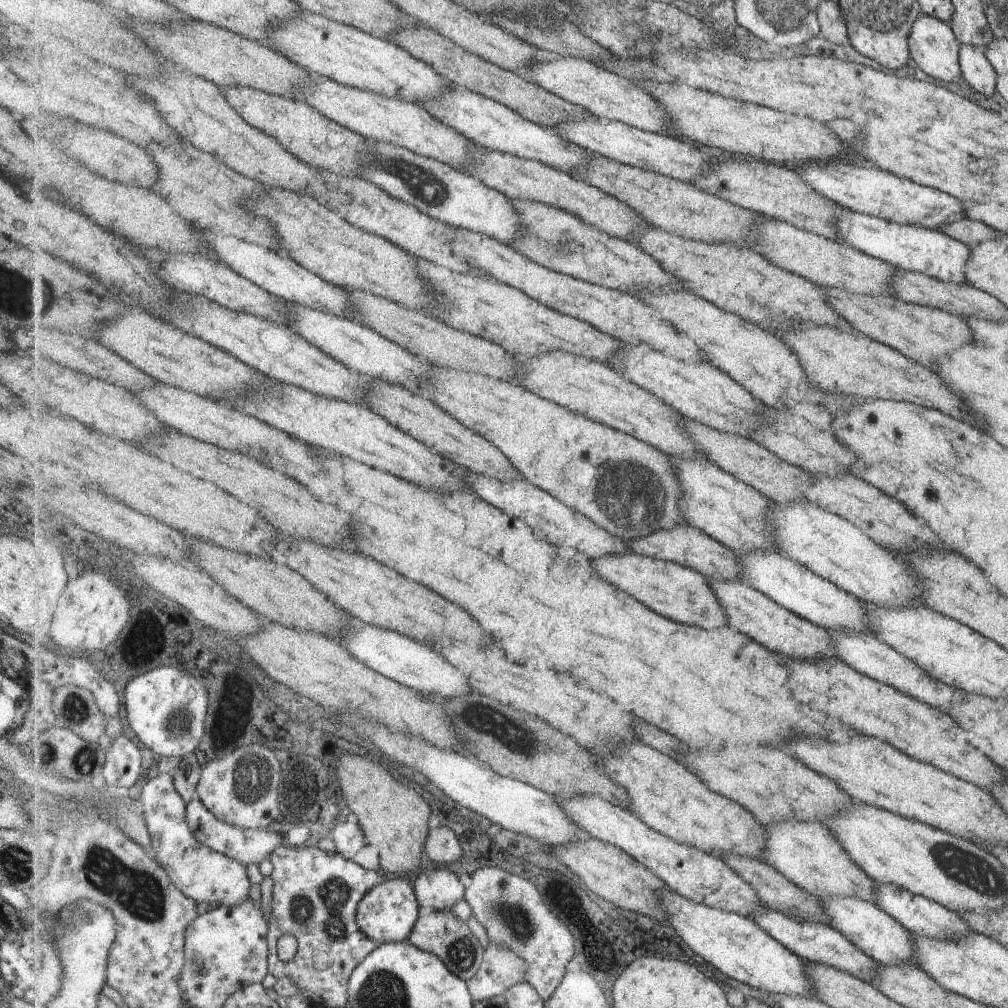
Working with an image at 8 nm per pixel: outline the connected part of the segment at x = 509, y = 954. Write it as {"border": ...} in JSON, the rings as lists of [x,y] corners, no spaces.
{"border":[[[490,942],[479,972],[468,984],[471,984],[471,992],[477,1001],[505,995],[511,988],[524,982],[527,982],[527,962],[511,948]]]}

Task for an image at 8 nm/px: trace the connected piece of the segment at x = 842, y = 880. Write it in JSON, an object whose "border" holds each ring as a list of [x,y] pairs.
{"border":[[[790,820],[785,822],[773,822],[766,826],[767,828],[767,848],[763,852],[765,862],[777,872],[783,872],[789,880],[793,880],[801,888],[806,889],[816,898],[828,899],[839,898],[839,896],[855,897],[867,902],[875,902],[875,888],[878,886],[876,882],[855,860],[851,860],[851,854],[847,852],[847,848],[843,846],[843,842],[835,836],[835,832],[831,832],[826,824],[818,822],[801,822],[801,820]]]}

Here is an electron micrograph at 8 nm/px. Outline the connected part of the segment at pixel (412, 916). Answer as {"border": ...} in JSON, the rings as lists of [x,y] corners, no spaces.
{"border":[[[401,875],[391,876],[381,881],[371,892],[367,892],[359,903],[358,925],[377,945],[408,941],[422,911],[416,887]]]}

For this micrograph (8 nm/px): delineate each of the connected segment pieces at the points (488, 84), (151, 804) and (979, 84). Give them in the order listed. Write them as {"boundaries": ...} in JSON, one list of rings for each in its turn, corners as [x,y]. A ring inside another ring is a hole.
{"boundaries":[[[[422,26],[420,30],[409,32],[399,30],[399,32],[393,32],[389,36],[389,40],[394,41],[401,48],[407,49],[413,56],[433,66],[439,74],[449,82],[453,82],[455,86],[461,86],[499,101],[501,104],[507,105],[511,110],[519,112],[521,116],[536,122],[539,126],[544,126],[546,129],[554,130],[559,124],[587,120],[587,118],[593,116],[584,106],[569,102],[563,97],[539,86],[533,80],[529,80],[526,76],[501,68],[499,65],[469,52],[466,46],[457,44],[451,38],[435,32],[430,27]]],[[[158,773],[143,785],[138,798],[143,805],[143,818],[151,836],[150,847],[155,851],[154,858],[176,888],[198,903],[219,904],[219,907],[235,908],[249,900],[251,880],[244,864],[195,838],[187,822],[186,802],[177,792],[173,776]]],[[[961,44],[958,63],[962,73],[962,82],[975,92],[990,97],[995,92],[996,72],[989,64],[982,50],[975,45]]]]}

